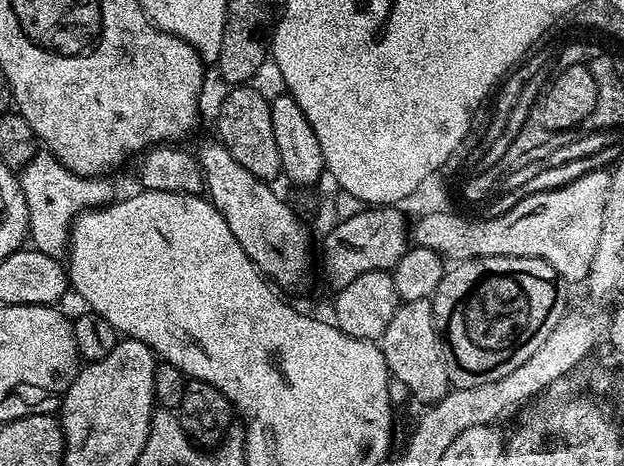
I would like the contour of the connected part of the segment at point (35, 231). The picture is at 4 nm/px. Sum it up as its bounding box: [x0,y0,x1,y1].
[20,151,116,259]

